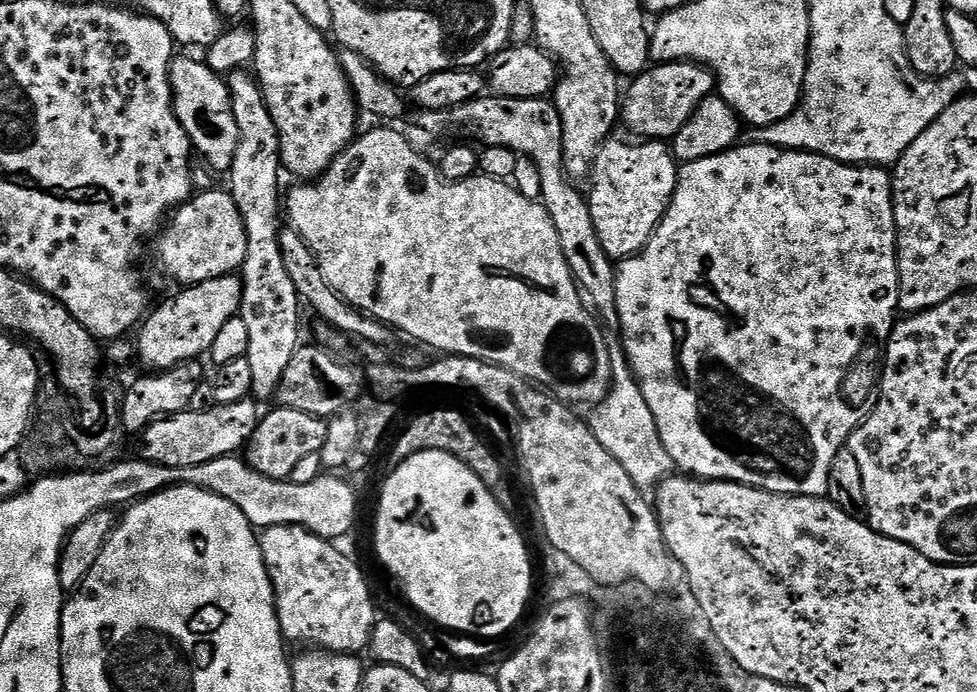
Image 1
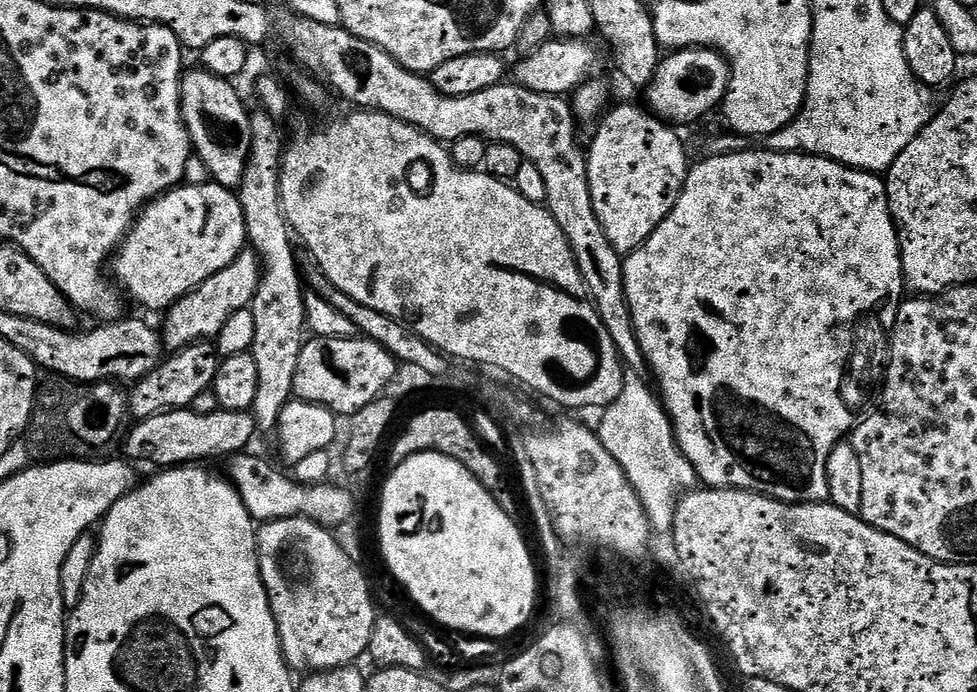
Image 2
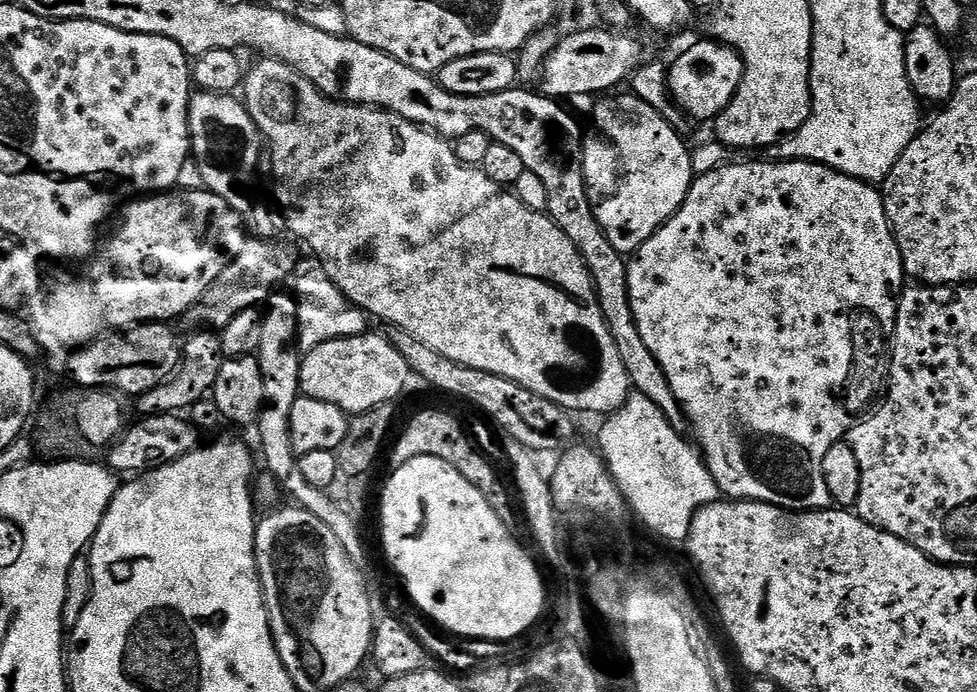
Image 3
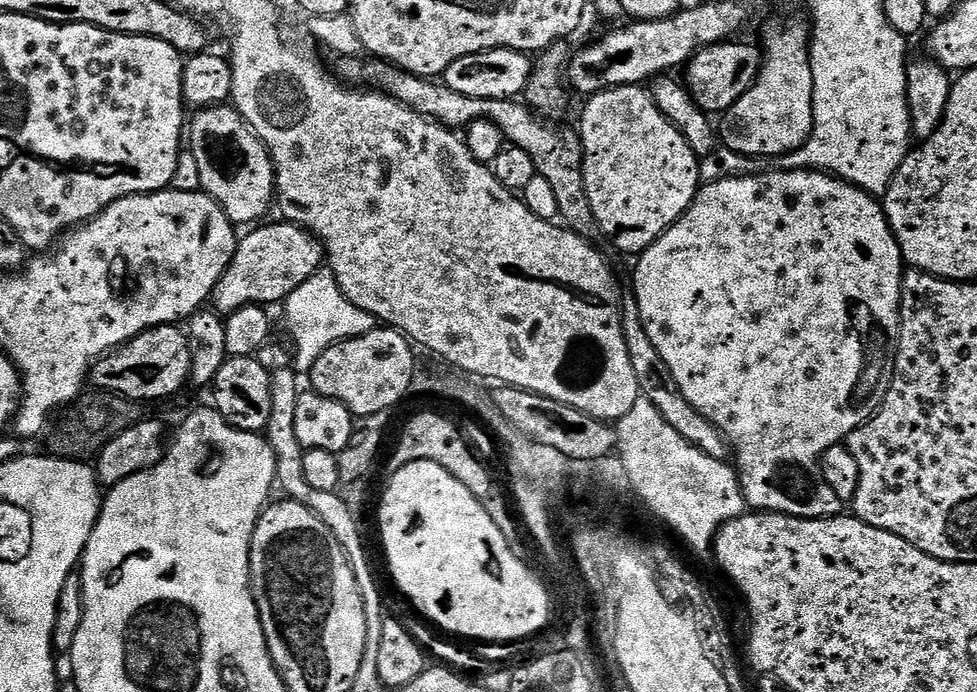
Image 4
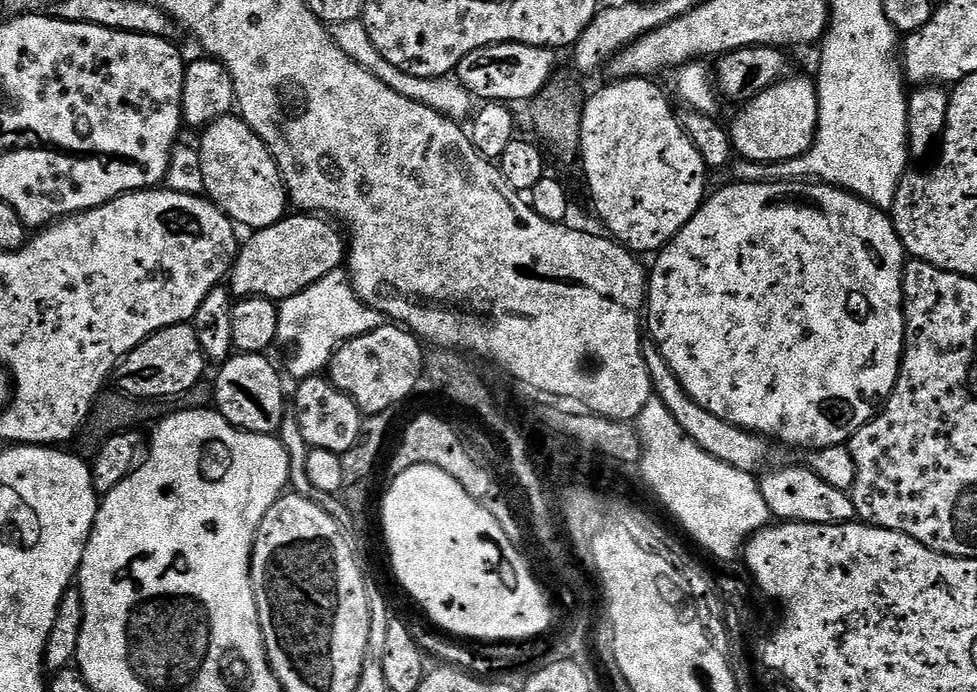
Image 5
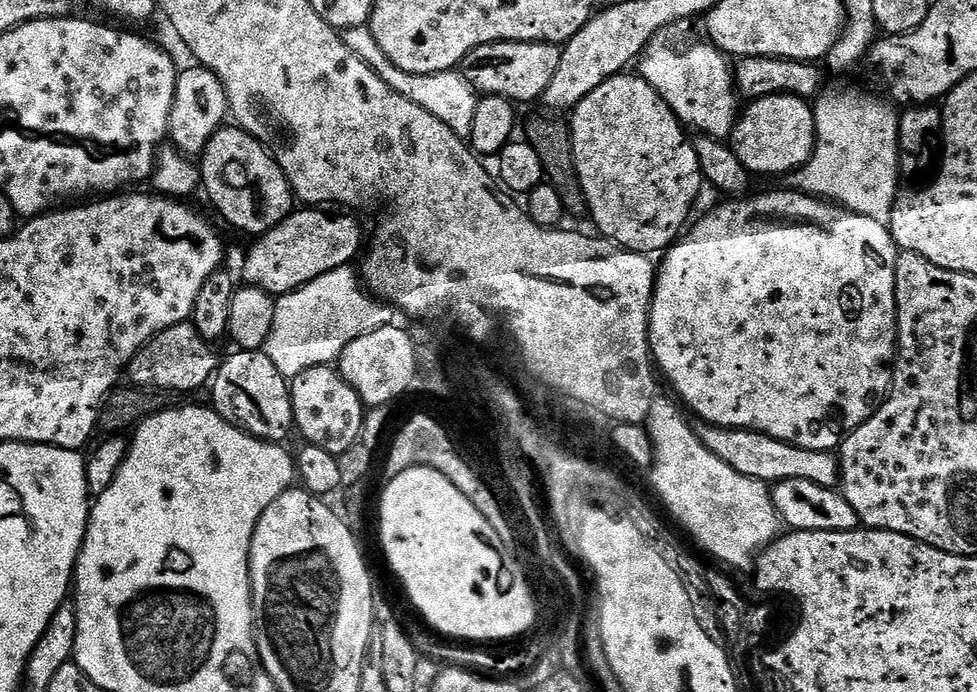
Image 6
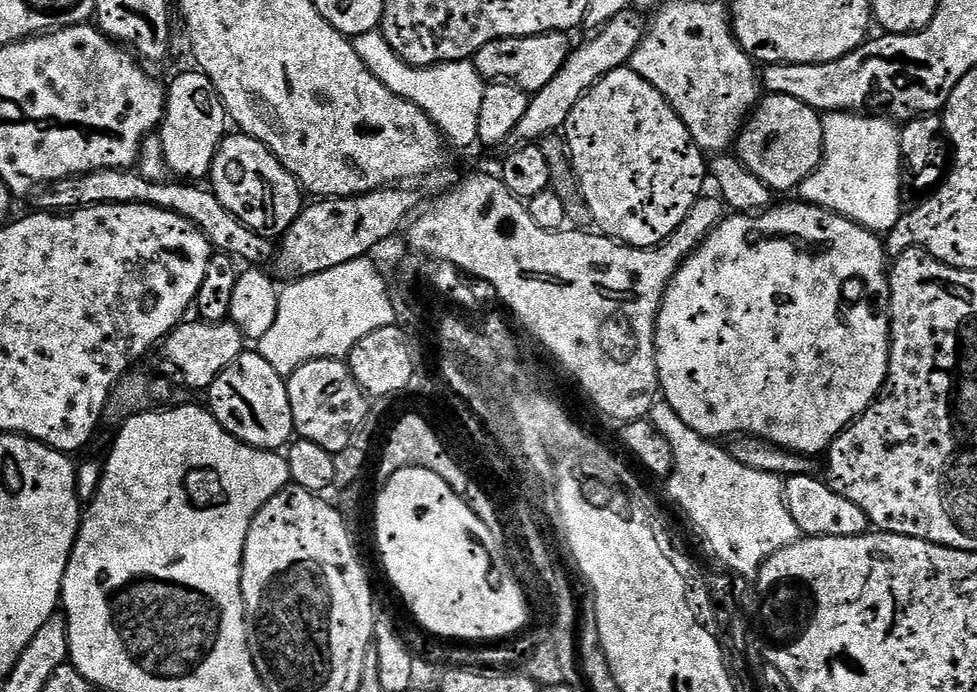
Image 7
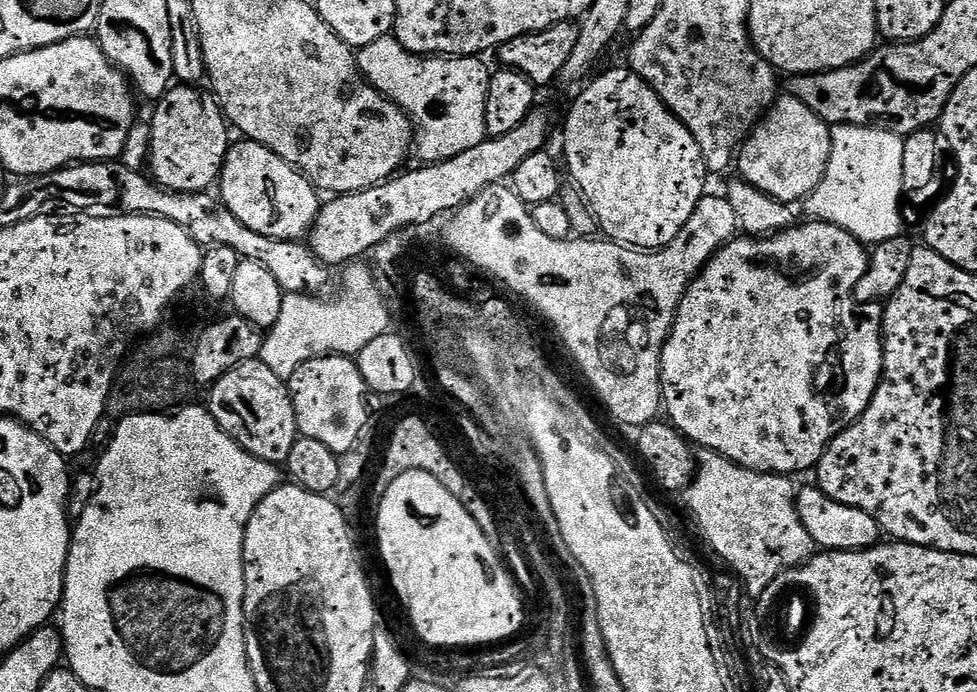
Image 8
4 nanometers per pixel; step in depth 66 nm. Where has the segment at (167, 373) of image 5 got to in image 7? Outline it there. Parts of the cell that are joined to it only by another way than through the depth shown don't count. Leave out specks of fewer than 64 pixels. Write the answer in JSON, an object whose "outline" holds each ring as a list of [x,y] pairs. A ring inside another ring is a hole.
{"outline":[[[188,318],[169,336],[164,337],[163,348],[165,358],[176,367],[186,387],[207,390],[216,381],[218,374],[222,374],[226,366],[233,364],[245,352],[246,341],[238,326],[231,322],[206,324],[199,318]]]}

